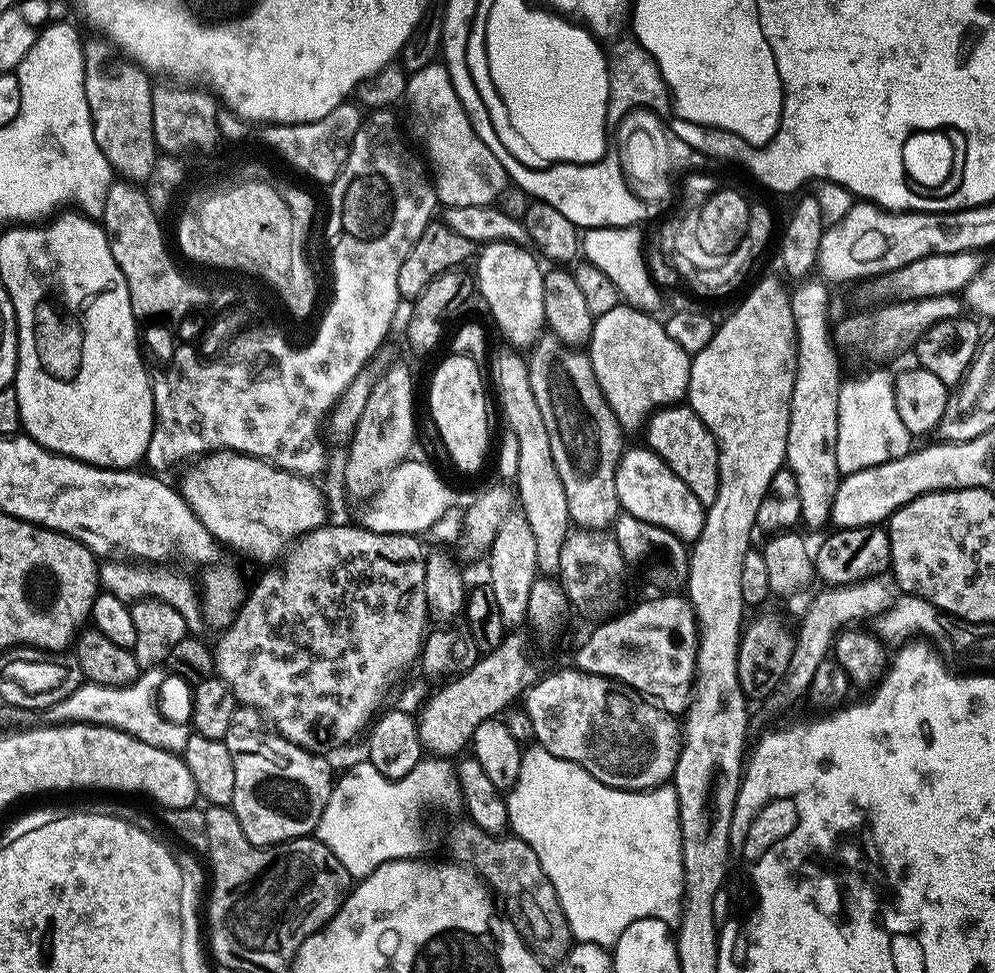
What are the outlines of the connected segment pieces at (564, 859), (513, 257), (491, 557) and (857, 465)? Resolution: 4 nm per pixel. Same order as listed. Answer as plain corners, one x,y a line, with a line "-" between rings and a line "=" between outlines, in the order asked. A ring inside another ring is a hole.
531,747
523,749
518,776
506,792
508,823
511,831
524,840
530,846
530,850
534,850
534,854
538,854
538,862
542,862
542,870
546,870
546,878
550,878
550,886
554,886
554,894
558,894
558,902
562,902
562,910
566,914
566,922
570,926
573,937
581,944
614,946
622,930
626,930
630,922
638,922
647,916
653,916
655,920
666,922
669,926
679,925
680,915
684,913
684,863
680,853
680,811
675,787
661,786
647,790
611,788
598,782
598,778
591,776
582,766
558,758
545,748
=
509,240
483,245
474,260
474,280
478,285
478,292
484,295
493,322
500,327
501,334
512,343
509,345
516,350
535,345
545,327
542,306
545,269
540,268
539,263
541,264
541,261
528,248
519,248
=
513,510
506,518
502,518
502,526
498,526
498,534
494,534
492,547
487,549
486,561
490,572
490,587
494,594
494,602
498,602
498,614
505,626
524,624
528,619
526,602
530,599
530,586
538,578
536,559
534,558
534,534
530,531
530,522
526,522
523,512
=
868,370
861,380
841,383
838,398
838,470
842,474
866,470
870,466
878,466
882,462
890,462
894,458
902,458
913,447
913,437
909,436
902,418
896,414
896,390
893,373
888,370

